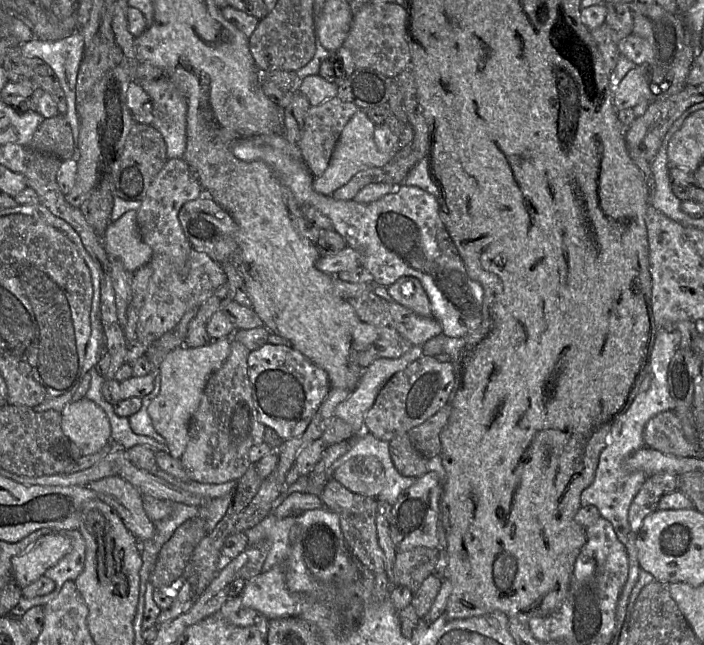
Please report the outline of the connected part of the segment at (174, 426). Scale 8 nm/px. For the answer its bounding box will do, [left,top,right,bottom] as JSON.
[148,338,230,459]

